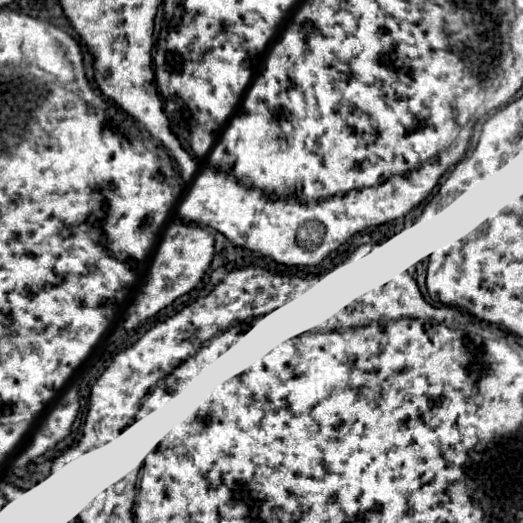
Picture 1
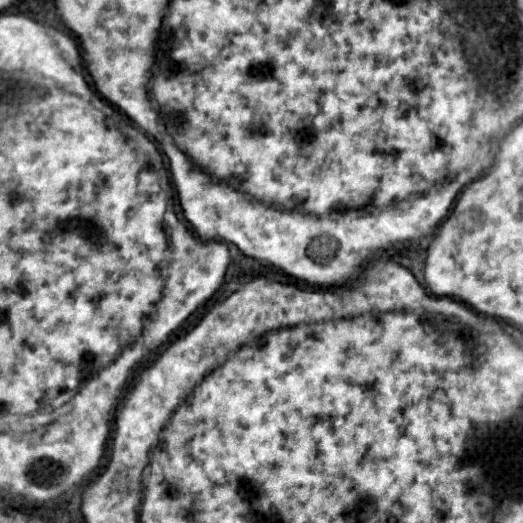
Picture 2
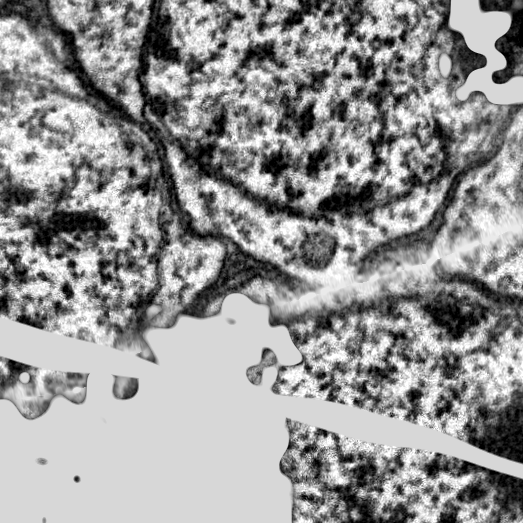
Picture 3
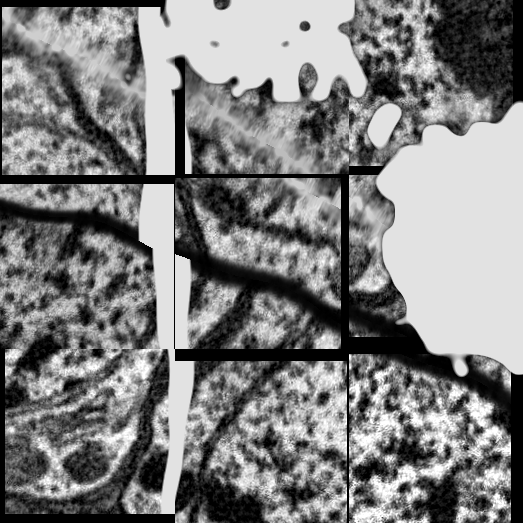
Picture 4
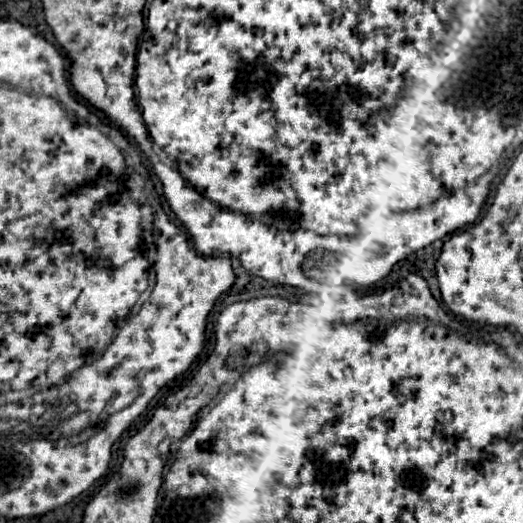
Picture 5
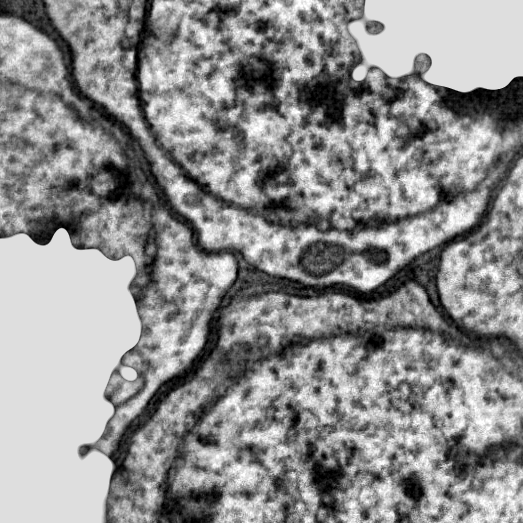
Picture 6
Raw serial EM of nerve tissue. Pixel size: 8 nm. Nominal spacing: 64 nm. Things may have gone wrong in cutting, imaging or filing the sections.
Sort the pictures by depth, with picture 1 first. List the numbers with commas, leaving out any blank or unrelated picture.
1, 2, 3, 4, 5, 6

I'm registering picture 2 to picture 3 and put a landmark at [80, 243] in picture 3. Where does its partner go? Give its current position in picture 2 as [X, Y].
[85, 250]

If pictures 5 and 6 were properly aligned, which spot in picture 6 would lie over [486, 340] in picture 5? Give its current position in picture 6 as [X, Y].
[484, 345]

